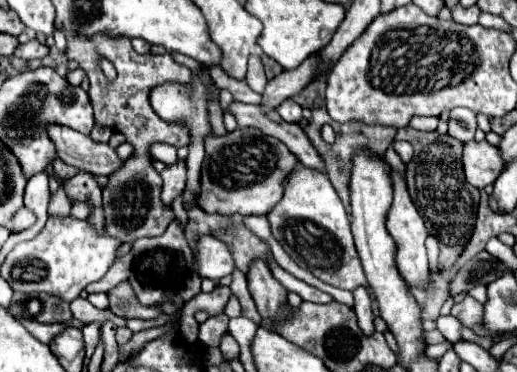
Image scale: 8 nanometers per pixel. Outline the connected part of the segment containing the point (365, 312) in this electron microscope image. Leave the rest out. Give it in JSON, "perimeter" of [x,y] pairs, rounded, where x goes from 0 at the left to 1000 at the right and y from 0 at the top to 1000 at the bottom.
{"perimeter":[[[696,766],[696,772],[685,777],[685,836],[692,847],[696,884],[708,901],[723,895],[723,874],[720,874],[720,858],[723,858],[723,847],[720,847],[720,804],[716,804],[712,772]]]}

